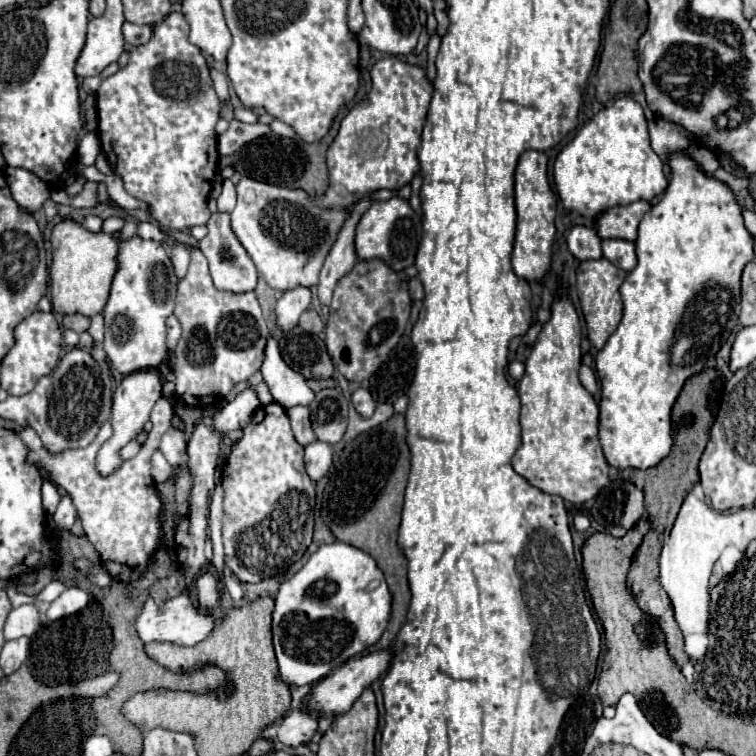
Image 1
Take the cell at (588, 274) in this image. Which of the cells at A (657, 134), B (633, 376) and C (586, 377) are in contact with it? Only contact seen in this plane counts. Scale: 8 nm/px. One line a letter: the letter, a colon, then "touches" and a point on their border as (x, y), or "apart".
A: apart
B: touches (622, 311)
C: apart

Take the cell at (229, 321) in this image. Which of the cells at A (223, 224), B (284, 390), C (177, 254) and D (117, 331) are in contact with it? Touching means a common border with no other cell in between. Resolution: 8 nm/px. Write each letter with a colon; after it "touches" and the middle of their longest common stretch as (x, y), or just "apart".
A: touches (212, 278)
B: touches (264, 352)
C: touches (189, 262)
D: touches (175, 296)

